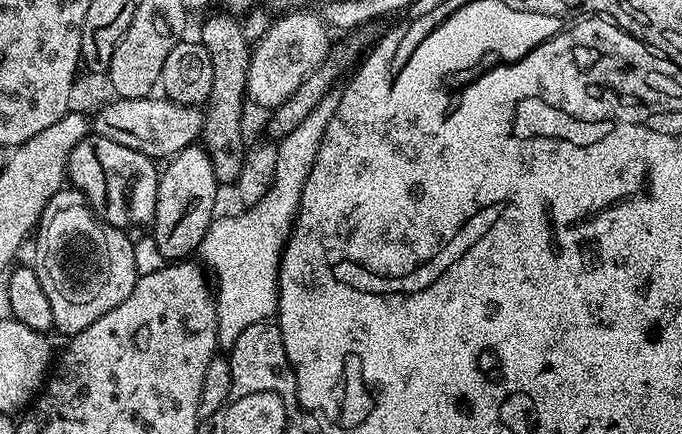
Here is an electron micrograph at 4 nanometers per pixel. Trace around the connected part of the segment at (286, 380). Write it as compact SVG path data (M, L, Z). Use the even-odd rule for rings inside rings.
M272 320L254 322L254 326L246 326L242 334L233 342L226 359L230 366L232 385L230 392L236 392L236 398L259 391L260 388L273 388L288 401L288 408L297 405L296 375L290 366L290 358L286 354L286 346L282 342L282 330L279 323Z

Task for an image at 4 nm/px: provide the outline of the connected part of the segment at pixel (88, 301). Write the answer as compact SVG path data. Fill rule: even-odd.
M75 190L55 192L44 208L34 236L38 282L42 282L46 298L50 298L55 331L65 332L68 338L89 328L102 314L114 310L114 306L126 302L138 279L129 233L107 224L81 200Z

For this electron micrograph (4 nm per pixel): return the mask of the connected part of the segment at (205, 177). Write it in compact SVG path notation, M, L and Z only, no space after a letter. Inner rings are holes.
M203 146L184 148L177 156L171 157L163 165L160 172L160 181L158 182L156 212L152 215L150 225L151 238L156 244L158 251L160 251L161 257L176 262L181 258L191 257L188 255L191 252L193 255L199 249L202 238L208 232L208 227L212 225L214 219L212 211L216 208L216 187L218 187L218 181L214 174L214 166L210 162L208 151Z

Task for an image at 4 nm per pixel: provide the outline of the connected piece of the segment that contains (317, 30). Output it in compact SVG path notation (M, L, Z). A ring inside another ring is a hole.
M288 10L271 21L266 34L255 41L251 49L252 60L248 64L248 90L246 93L249 101L256 100L256 104L265 110L276 108L302 82L314 71L317 66L328 58L330 45L328 45L329 25L325 23L321 13L298 12Z

